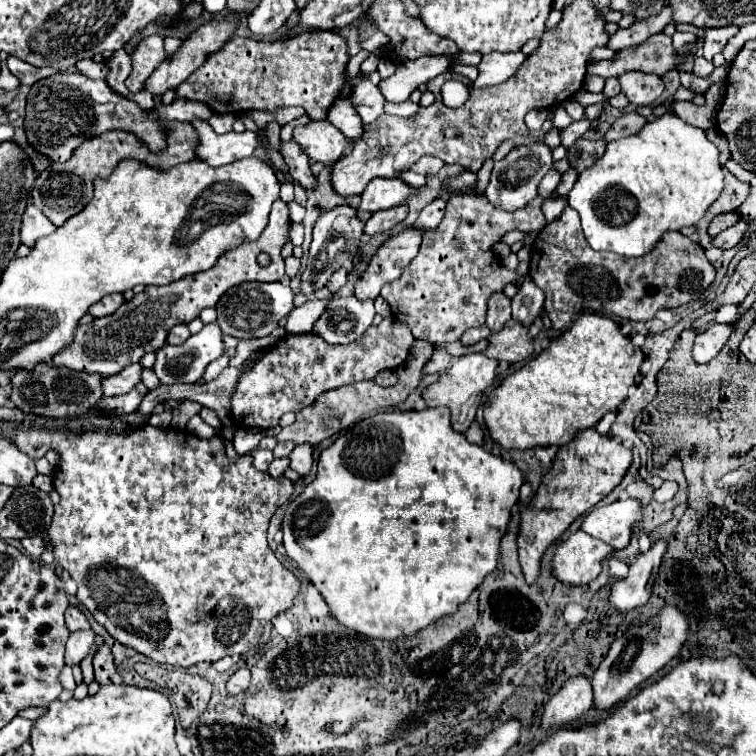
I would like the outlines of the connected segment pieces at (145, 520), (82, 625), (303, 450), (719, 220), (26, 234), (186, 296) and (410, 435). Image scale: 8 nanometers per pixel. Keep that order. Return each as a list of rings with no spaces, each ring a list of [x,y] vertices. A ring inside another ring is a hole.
[[[146,425],[146,429],[142,427],[142,429],[136,429],[134,433],[126,433],[126,435],[114,435],[114,433],[92,433],[92,431],[88,431],[88,433],[72,433],[72,431],[60,431],[60,433],[46,433],[46,429],[32,429],[32,431],[26,431],[26,433],[16,433],[16,437],[10,437],[16,445],[18,445],[18,449],[20,451],[24,451],[28,457],[32,457],[32,459],[36,459],[36,457],[42,457],[46,451],[50,451],[50,449],[54,449],[54,451],[58,451],[60,453],[60,463],[58,463],[58,467],[56,467],[56,475],[54,475],[54,487],[56,487],[56,491],[60,493],[60,503],[54,507],[54,521],[52,521],[52,525],[50,525],[50,539],[52,539],[52,543],[54,543],[54,561],[64,569],[64,571],[68,571],[70,573],[70,577],[78,583],[78,593],[76,593],[76,597],[78,597],[78,601],[92,613],[92,617],[118,641],[118,643],[122,643],[122,645],[126,645],[126,647],[132,647],[132,649],[136,649],[138,653],[142,653],[142,655],[146,655],[146,657],[150,657],[152,661],[156,661],[156,663],[166,663],[166,665],[178,665],[178,667],[192,667],[192,665],[196,665],[196,663],[202,663],[202,661],[208,661],[208,663],[212,663],[212,661],[218,661],[218,659],[222,659],[222,657],[226,657],[226,655],[244,655],[244,653],[248,653],[248,651],[252,651],[252,649],[258,649],[258,647],[262,647],[262,645],[266,645],[268,641],[270,641],[270,631],[272,631],[272,619],[278,615],[278,613],[282,613],[282,611],[286,611],[286,609],[290,609],[292,605],[294,605],[294,599],[296,599],[296,595],[300,593],[300,581],[298,581],[298,577],[290,571],[290,569],[286,569],[278,559],[276,559],[276,555],[274,555],[274,551],[270,549],[270,545],[268,545],[268,539],[266,539],[266,533],[268,533],[268,523],[270,523],[270,519],[272,519],[272,515],[276,513],[276,509],[282,505],[282,503],[286,503],[288,499],[290,499],[290,495],[292,495],[292,491],[294,491],[294,485],[292,485],[292,481],[288,481],[286,477],[280,477],[280,479],[274,479],[274,477],[270,477],[268,473],[260,473],[260,471],[256,471],[254,467],[252,467],[252,457],[250,455],[242,455],[236,463],[232,463],[228,457],[226,457],[226,451],[224,451],[224,443],[222,443],[222,439],[218,437],[218,435],[214,435],[210,441],[204,441],[204,439],[198,439],[198,437],[194,437],[192,433],[186,433],[186,431],[174,431],[172,427],[164,427],[164,429],[158,429],[158,427],[152,427],[152,425]],[[224,597],[232,597],[234,599],[234,611],[236,611],[236,607],[242,607],[244,609],[244,613],[246,613],[246,617],[242,617],[242,619],[236,619],[236,623],[232,623],[232,625],[224,625],[222,621],[226,621],[226,619],[218,619],[216,617],[216,605],[220,603],[220,599],[224,599]]]
[[[68,607],[68,609],[66,609],[66,627],[68,627],[70,633],[74,633],[74,631],[90,629],[90,623],[88,623],[86,615],[84,615],[80,609]]]
[[[296,445],[290,453],[290,469],[294,469],[300,475],[308,475],[312,469],[312,451],[314,445]]]
[[[734,211],[734,213],[724,213],[724,215],[718,215],[718,217],[714,217],[712,219],[712,223],[710,223],[710,227],[708,227],[708,233],[712,235],[712,237],[716,237],[718,233],[722,233],[724,229],[728,229],[728,227],[732,227],[732,225],[736,225],[740,221],[740,215]]]
[[[30,203],[28,209],[26,209],[26,213],[24,213],[24,217],[22,217],[22,229],[20,229],[22,243],[28,245],[28,247],[34,247],[34,243],[40,237],[54,233],[54,229],[56,227],[40,213],[40,209]]]
[[[278,199],[272,205],[266,229],[256,241],[242,243],[230,249],[230,253],[222,253],[216,265],[208,271],[182,277],[170,285],[146,287],[142,293],[134,295],[132,301],[126,301],[114,315],[100,317],[94,319],[90,325],[78,327],[70,349],[58,353],[58,357],[52,357],[52,365],[54,367],[62,365],[74,371],[86,371],[86,373],[98,373],[102,377],[110,377],[114,373],[120,373],[126,365],[140,361],[146,353],[156,353],[166,343],[168,331],[174,325],[190,323],[200,315],[204,307],[214,307],[220,301],[222,293],[226,293],[226,289],[246,281],[282,281],[286,273],[284,273],[284,259],[280,255],[280,249],[288,241],[288,231],[290,231],[288,207],[282,199]],[[260,253],[270,255],[268,267],[262,267],[258,263]]]
[[[446,407],[378,413],[356,423],[352,429],[348,429],[342,437],[338,437],[328,449],[320,453],[316,479],[310,485],[306,485],[306,489],[286,509],[286,517],[282,521],[284,547],[288,557],[298,563],[300,571],[304,571],[312,585],[322,593],[330,607],[330,613],[338,621],[342,621],[342,625],[368,637],[394,641],[402,635],[416,635],[418,631],[426,629],[430,623],[436,623],[444,615],[456,613],[458,607],[482,585],[482,581],[496,571],[500,559],[500,539],[508,529],[512,507],[518,503],[522,483],[524,477],[512,461],[506,461],[482,449],[480,445],[468,443],[462,433],[454,431],[450,423],[450,411]]]

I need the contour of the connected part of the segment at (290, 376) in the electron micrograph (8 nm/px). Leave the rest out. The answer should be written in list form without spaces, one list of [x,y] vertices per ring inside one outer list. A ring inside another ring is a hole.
[[[396,317],[384,319],[380,325],[368,327],[360,343],[330,345],[314,333],[286,335],[280,343],[268,349],[252,371],[244,373],[232,393],[232,421],[236,427],[276,427],[280,417],[288,411],[310,407],[322,393],[344,387],[356,381],[370,381],[384,369],[400,367],[414,343],[410,329]]]

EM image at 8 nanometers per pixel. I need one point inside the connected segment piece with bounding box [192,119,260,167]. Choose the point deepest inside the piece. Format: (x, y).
(214, 149)

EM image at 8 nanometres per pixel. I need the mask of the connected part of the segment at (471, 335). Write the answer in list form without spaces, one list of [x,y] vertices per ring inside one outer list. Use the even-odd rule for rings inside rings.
[[[468,329],[468,331],[460,337],[460,343],[462,343],[464,347],[472,347],[472,345],[478,343],[482,337],[484,337],[484,329]]]

